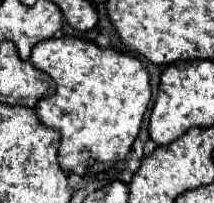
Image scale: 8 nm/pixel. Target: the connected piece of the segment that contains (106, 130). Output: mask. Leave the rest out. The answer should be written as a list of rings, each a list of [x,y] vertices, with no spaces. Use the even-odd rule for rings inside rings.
[[[52,37],[34,45],[30,63],[48,73],[56,81],[56,93],[50,99],[40,99],[36,115],[40,123],[60,131],[60,167],[64,173],[98,175],[122,161],[144,119],[152,97],[150,77],[142,61],[114,51],[100,49],[78,37]]]

